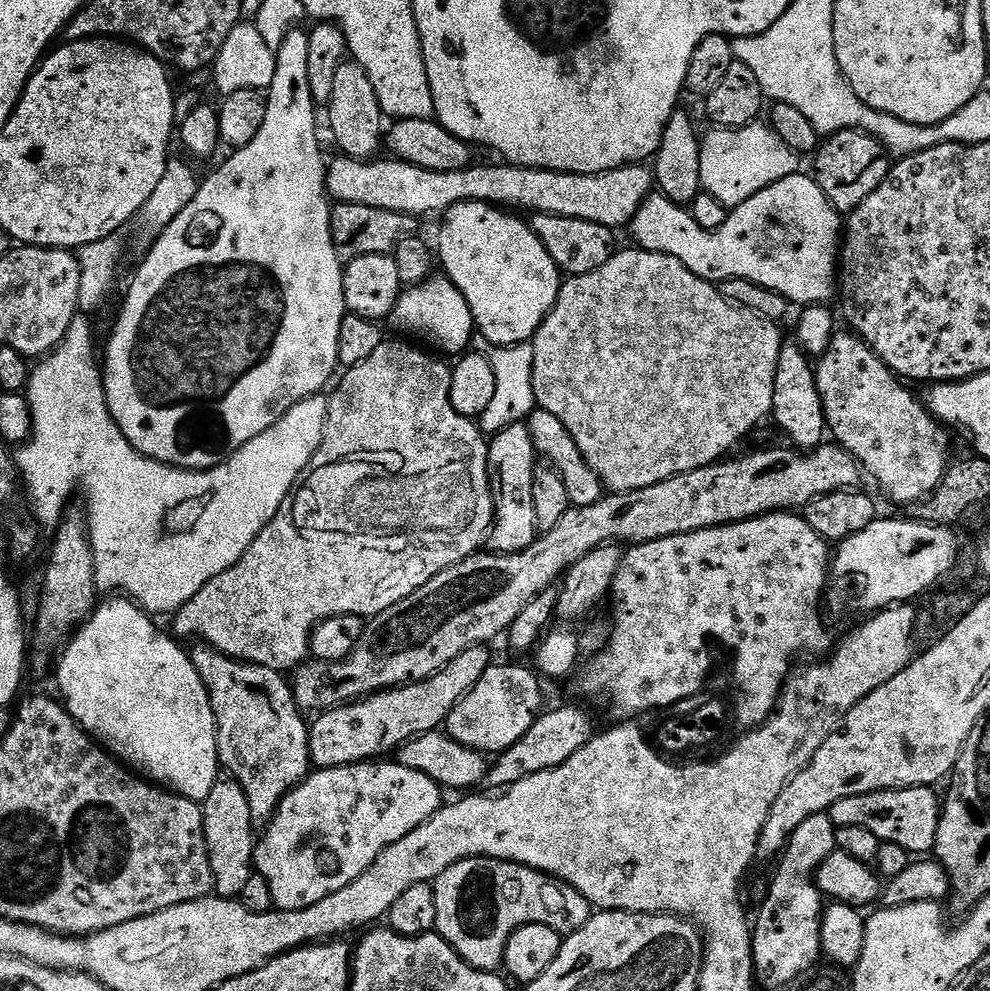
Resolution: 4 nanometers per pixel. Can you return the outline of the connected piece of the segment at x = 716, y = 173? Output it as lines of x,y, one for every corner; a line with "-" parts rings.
713,127
711,131
703,133
700,142
700,157
702,158
700,186
703,191
718,198
718,202
722,202
725,208
734,209
742,202
746,202
746,198
754,198
754,194
758,194
758,190
766,190
766,186
770,186
782,178
797,175
798,153
790,150
790,146
786,146
786,142
775,138
769,138
769,140
732,140
734,132
731,128

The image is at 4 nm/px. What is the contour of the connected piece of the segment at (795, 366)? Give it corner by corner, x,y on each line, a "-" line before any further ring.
795,339
781,343
778,354
778,370
774,373
774,402
771,419
788,435
787,443
800,450
819,448
829,435
824,417
822,394
818,394
816,370
813,361
802,351

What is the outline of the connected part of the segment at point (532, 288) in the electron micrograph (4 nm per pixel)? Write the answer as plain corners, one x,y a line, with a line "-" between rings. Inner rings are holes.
467,200
461,204
455,204
453,208
449,208
443,213
440,224
440,252
438,248
438,264
442,267
443,275
454,282
454,286
458,286
458,290
462,294
462,298
466,298
466,302
470,306
470,314
472,315
472,323
475,331
480,332
489,340
489,345
498,348
511,348
521,344
527,344
532,337
536,335
537,330
542,326
542,322
550,314
550,310
554,306
554,302
560,293
560,285
562,283
562,273
557,268
554,258
550,258
550,254
546,250
546,246
542,246
542,242
538,238
538,234
534,234
531,223
527,219
519,220
519,215
513,214
511,211
505,210
503,207
488,204
484,200

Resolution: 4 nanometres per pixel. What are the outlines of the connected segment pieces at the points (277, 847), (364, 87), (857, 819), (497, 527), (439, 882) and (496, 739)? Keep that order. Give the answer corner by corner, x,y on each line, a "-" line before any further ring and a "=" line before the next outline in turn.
388,762
347,764
341,768
321,768
313,771
293,792
289,792
287,798
278,806
278,810
272,815
272,819
268,821
263,829
263,832
265,831
264,837
261,840
259,837
255,841
254,872
255,875
261,876
270,886
272,903
279,911
293,912
294,910
309,908
314,906
314,902
322,902
322,898
330,898
330,894
350,886
350,882
354,882
354,878
358,878
366,870
370,870
370,866
376,861
378,854
382,854
382,850
386,850
394,842
406,838
406,834
410,834
410,830
422,826
422,822
426,822
442,806
442,799
440,800
442,789
439,784
434,782
434,778
430,778
418,770
410,770
406,766
395,762
384,763
=
345,62
338,66
334,77
334,91
326,106
328,128
336,139
343,155
352,160
371,160
386,140
386,117
380,108
378,94
374,94
374,82
366,78
366,70
355,62
=
931,787
890,788
883,792
867,792
842,802
834,802
827,814
836,824
842,826
866,826
883,843
902,846
913,854
928,854
935,849
938,826
942,815
941,797
936,797
=
521,422
510,426
506,430
497,432
487,441
488,449
488,481
492,487
492,501
494,502
495,517
492,522
492,530
488,533
487,547
494,552
521,552
526,550
537,538
536,519
534,518
534,474
532,473
538,463
536,447
530,438
530,430
527,423
=
475,856
454,862
434,881
436,890
435,931
470,966
496,972
503,965
506,942
527,924
550,926
561,934
577,932
594,914
588,899
566,882
553,880
544,872
515,864
=
493,663
486,674
482,674
478,686
474,686
460,699
458,706
450,710
446,735
462,746
485,754
499,754
514,746
514,742
518,742
518,738
522,738
522,734
534,726
537,716
542,712
541,677
533,672
520,664

